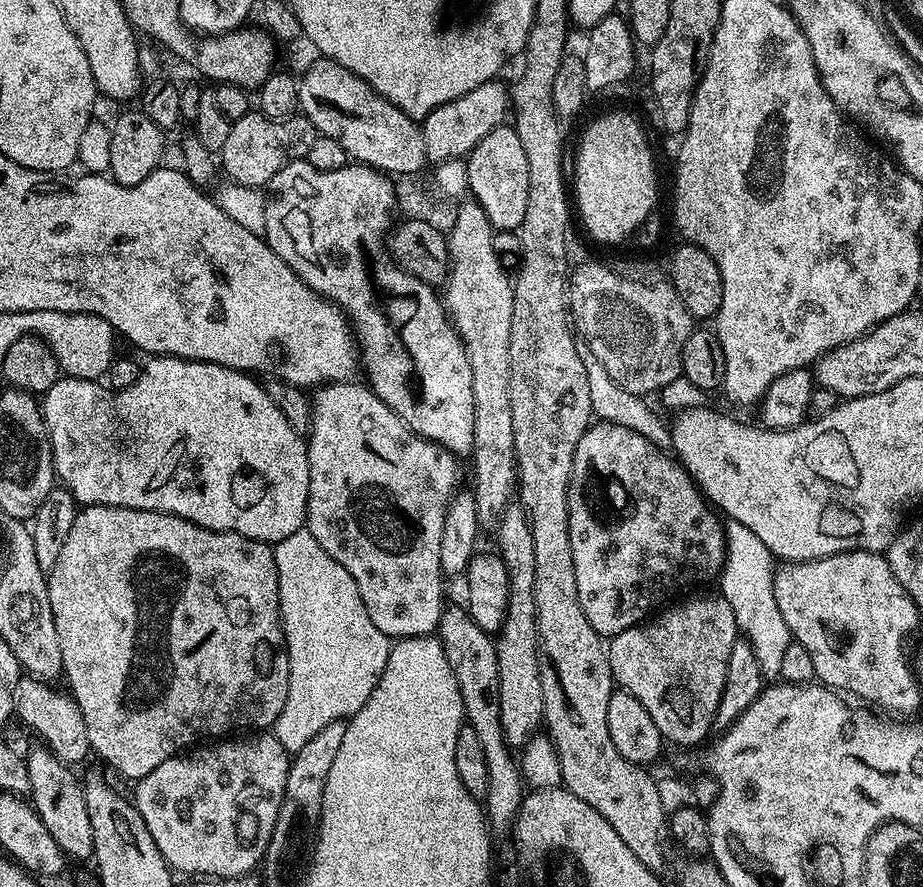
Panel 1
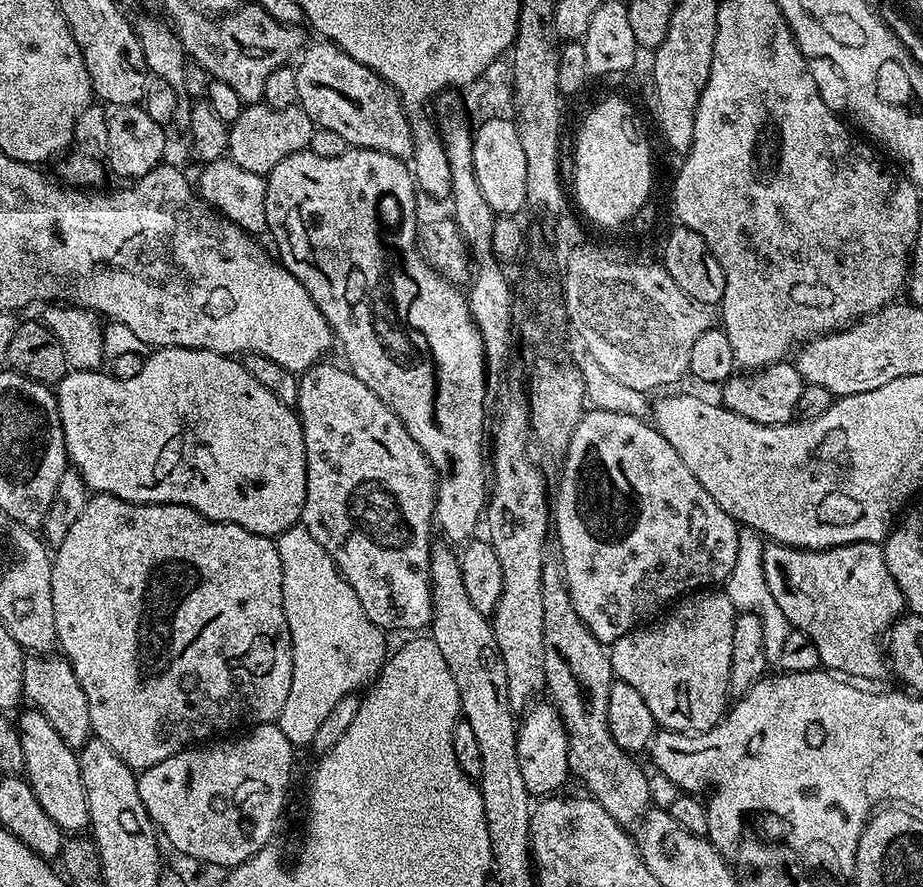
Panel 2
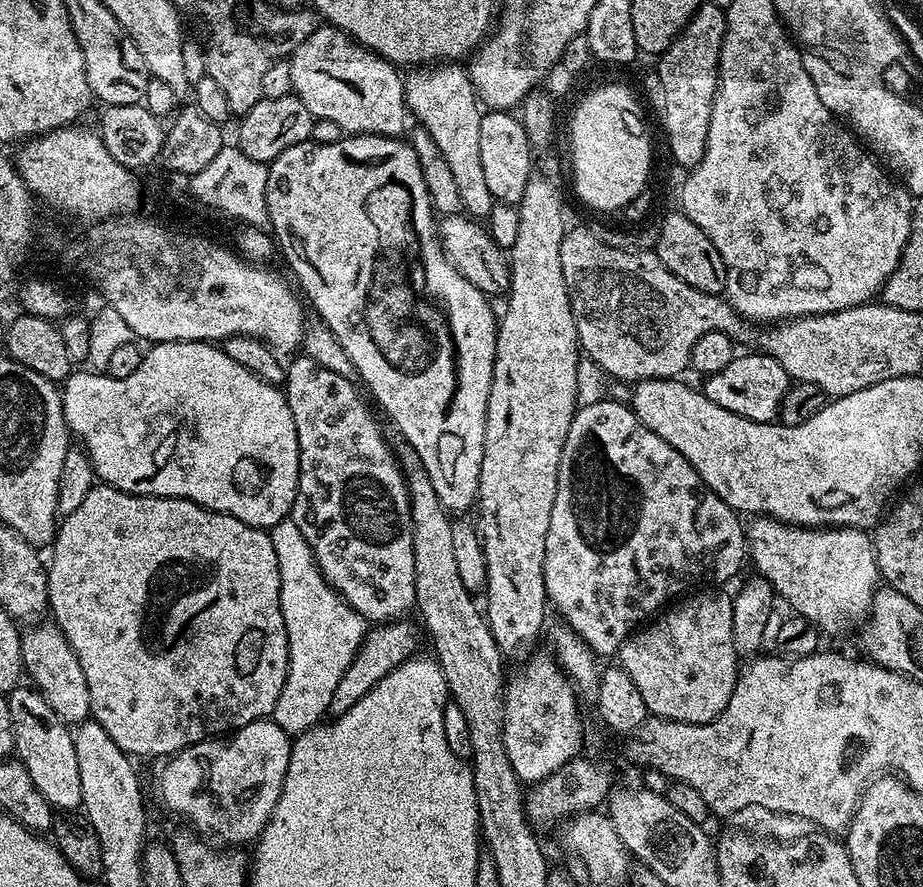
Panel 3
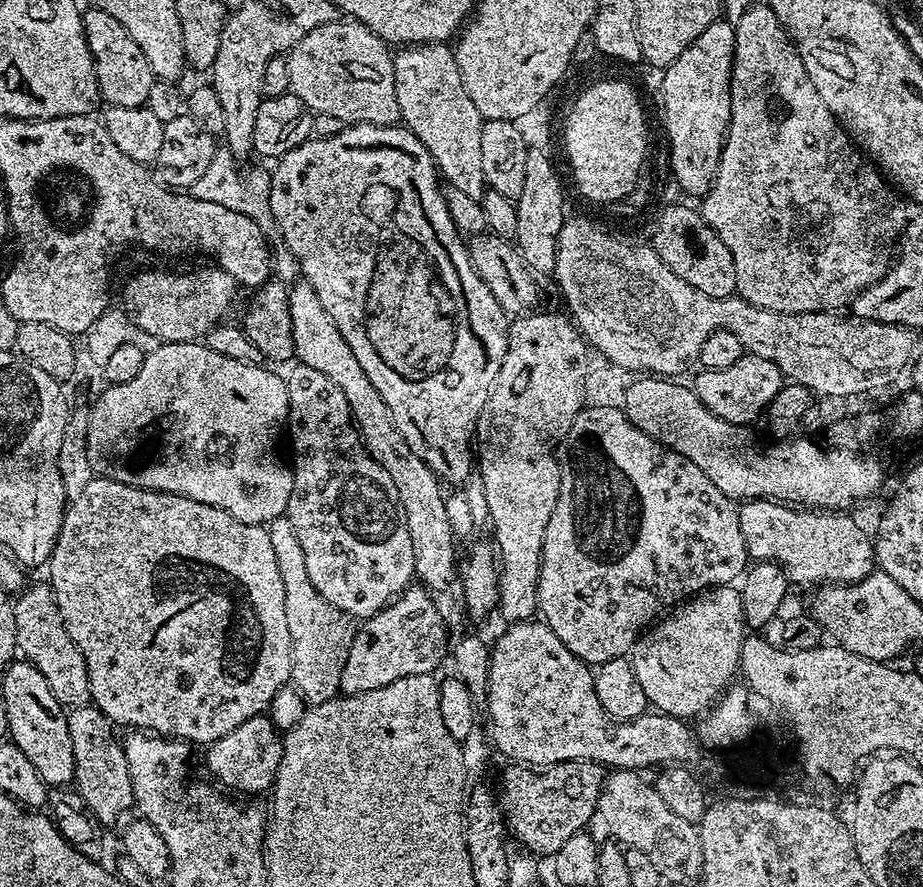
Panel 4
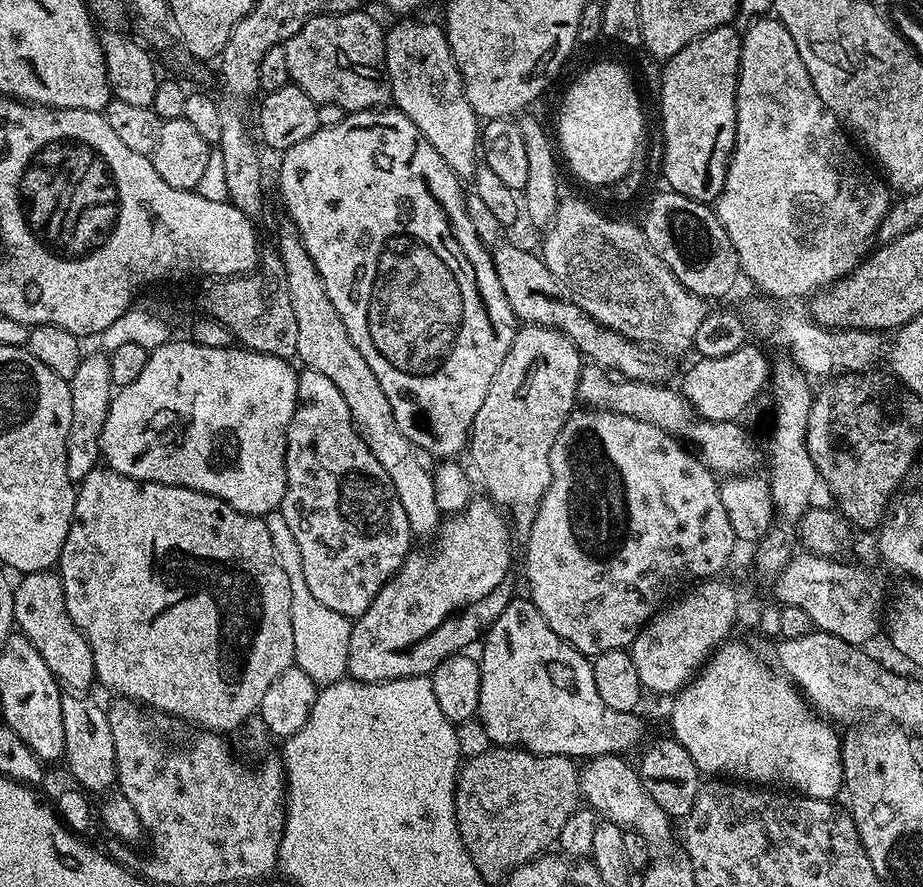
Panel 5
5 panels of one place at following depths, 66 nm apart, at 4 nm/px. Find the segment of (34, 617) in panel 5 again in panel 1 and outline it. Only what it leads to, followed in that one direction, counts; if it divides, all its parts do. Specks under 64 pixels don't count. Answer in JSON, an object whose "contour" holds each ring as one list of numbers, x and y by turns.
{"contour":[[21,675,14,690,15,719,21,720,32,732,41,736,43,743,66,765,77,766,90,756,90,738,86,734,86,722,82,722,82,710,67,691,59,692,51,683]]}

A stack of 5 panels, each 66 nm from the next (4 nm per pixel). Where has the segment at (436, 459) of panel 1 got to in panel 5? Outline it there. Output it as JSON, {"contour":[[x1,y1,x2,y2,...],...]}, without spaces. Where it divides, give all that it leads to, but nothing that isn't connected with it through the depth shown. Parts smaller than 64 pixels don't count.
{"contour":[[305,367,299,369,296,378,296,409,290,418,290,426,286,434,284,465,286,466,286,492,278,510,282,518,286,518,290,530,294,530,294,539,298,541,298,554,302,554,302,578,306,578,306,586,310,586,310,594,314,594,314,598,318,598,322,606,330,606,330,610,338,610,338,614,349,618,361,616,370,606,372,599,380,593,380,587,400,569,405,556,410,551,408,543,413,543,414,537,408,525,406,510,402,510,402,502,398,502,398,494,394,494,394,486,386,470,378,466,378,458,370,454,366,442,362,442,362,438,356,433,350,418,350,409,347,408,342,394,338,394,334,382,330,382,330,378,326,378,323,374,318,374,318,370]]}

